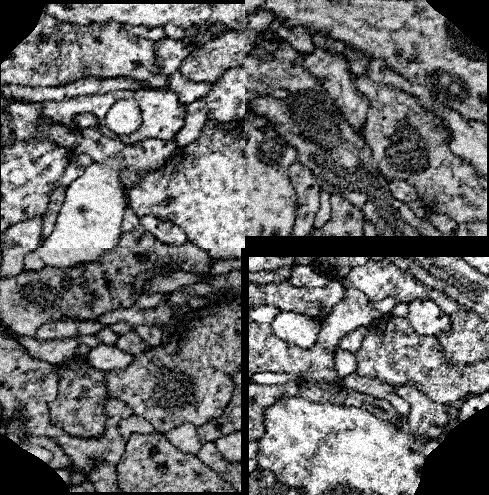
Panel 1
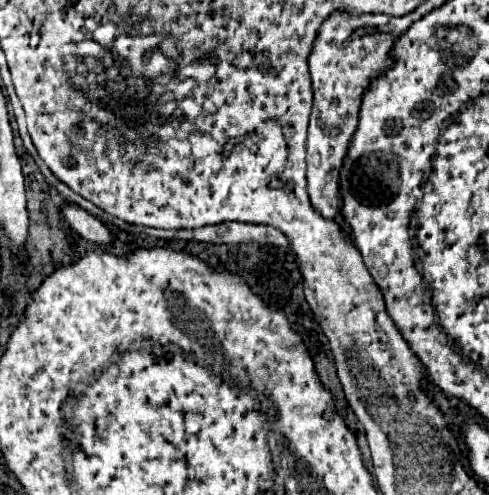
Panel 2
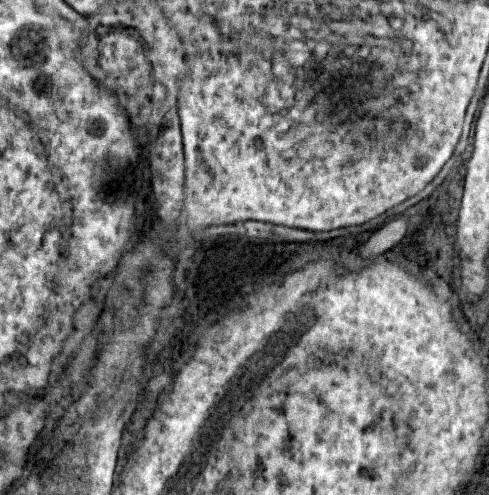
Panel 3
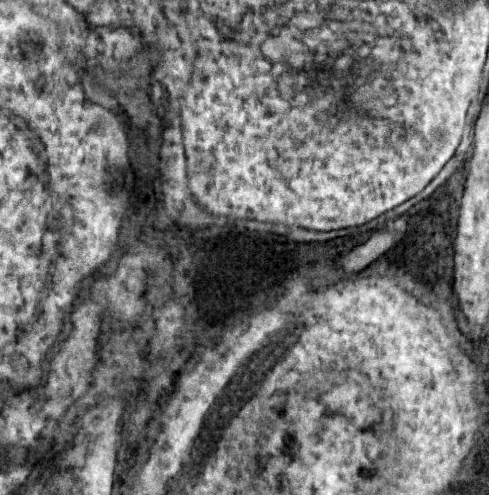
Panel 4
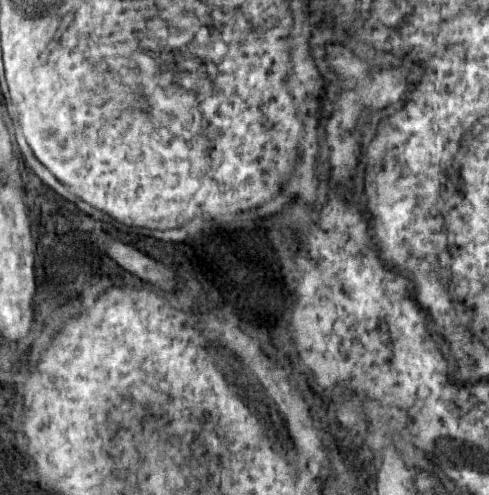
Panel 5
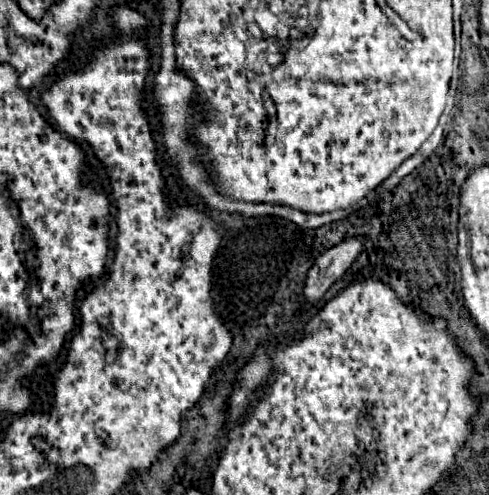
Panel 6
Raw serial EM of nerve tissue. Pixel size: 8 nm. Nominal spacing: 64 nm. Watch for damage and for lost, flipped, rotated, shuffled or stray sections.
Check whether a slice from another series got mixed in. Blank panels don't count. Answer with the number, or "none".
1

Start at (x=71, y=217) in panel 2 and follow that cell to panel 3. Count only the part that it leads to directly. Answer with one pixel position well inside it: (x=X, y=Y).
(x=389, y=237)

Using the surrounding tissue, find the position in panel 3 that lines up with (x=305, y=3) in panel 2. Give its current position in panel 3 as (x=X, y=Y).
(x=183, y=3)

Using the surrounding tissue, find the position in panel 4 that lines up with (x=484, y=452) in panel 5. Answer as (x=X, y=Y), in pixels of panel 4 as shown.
(x=4, y=452)

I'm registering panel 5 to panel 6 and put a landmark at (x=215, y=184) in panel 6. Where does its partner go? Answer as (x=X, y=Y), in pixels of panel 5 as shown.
(x=263, y=180)

